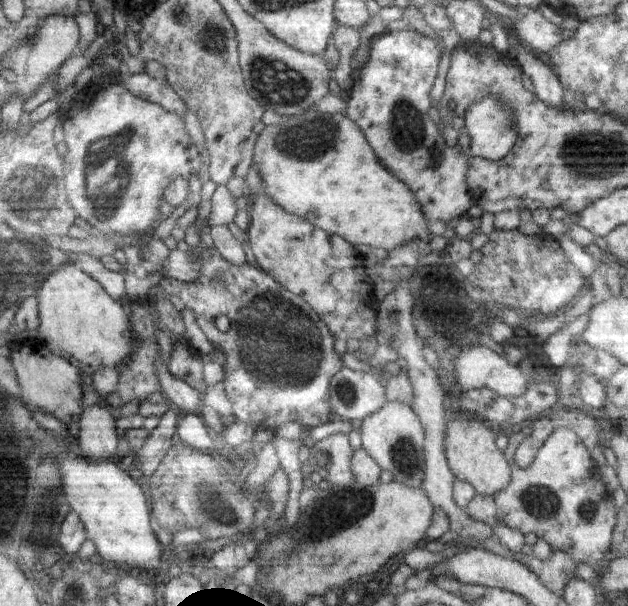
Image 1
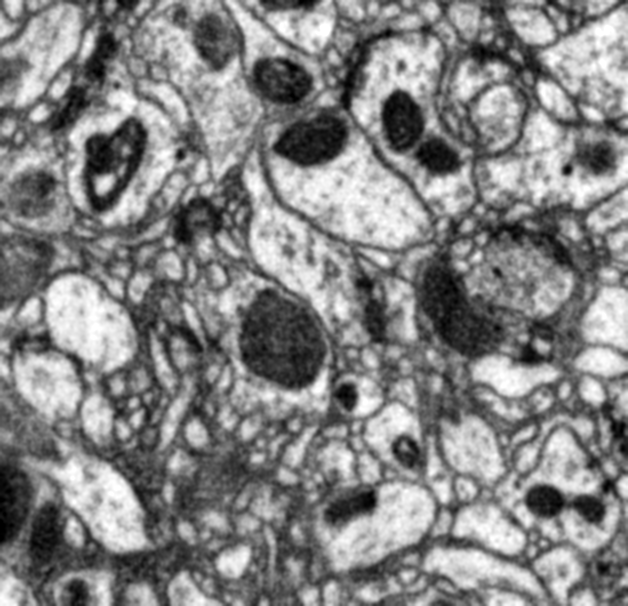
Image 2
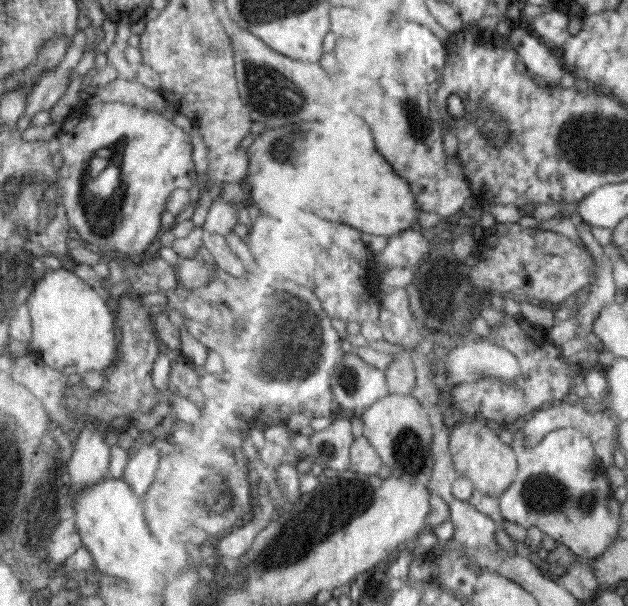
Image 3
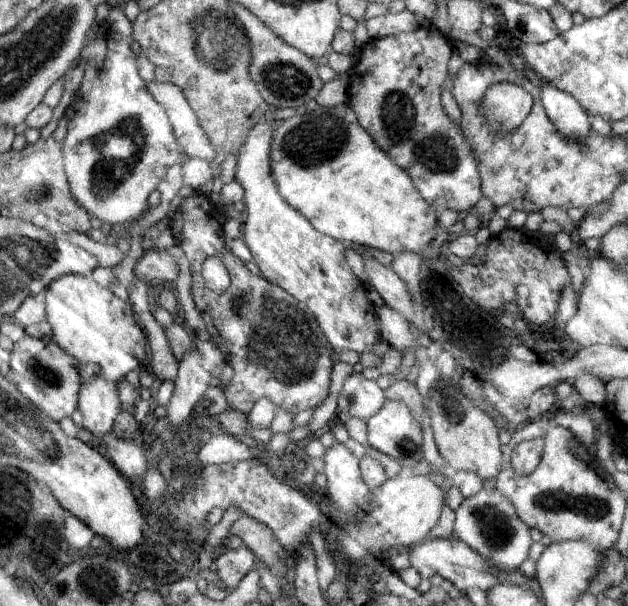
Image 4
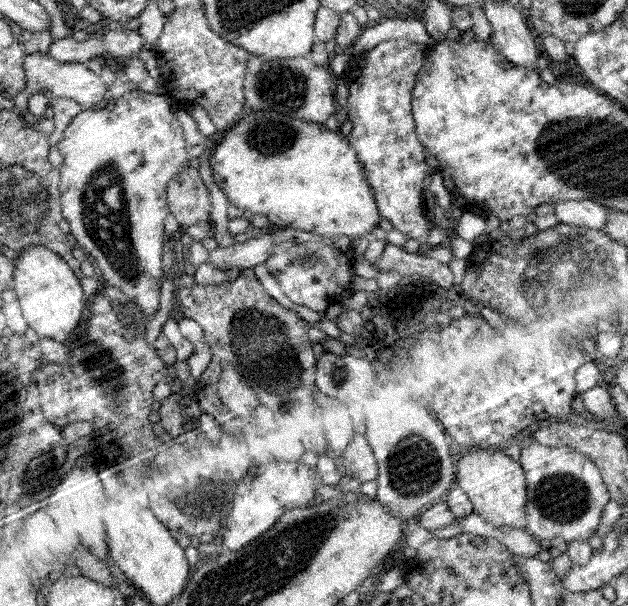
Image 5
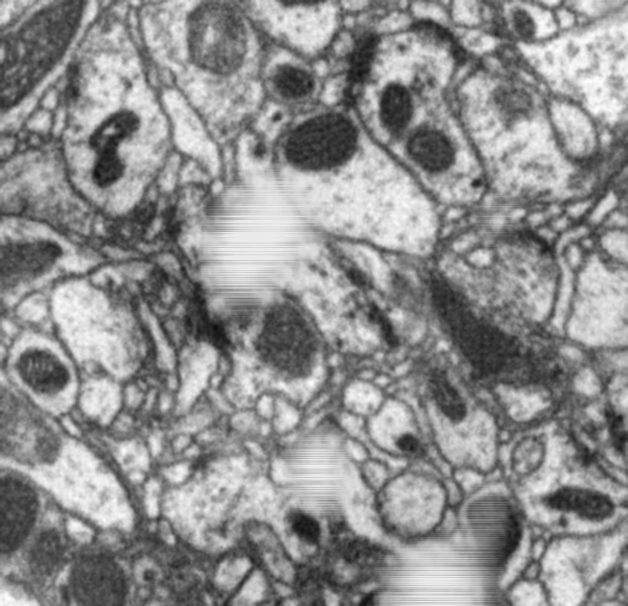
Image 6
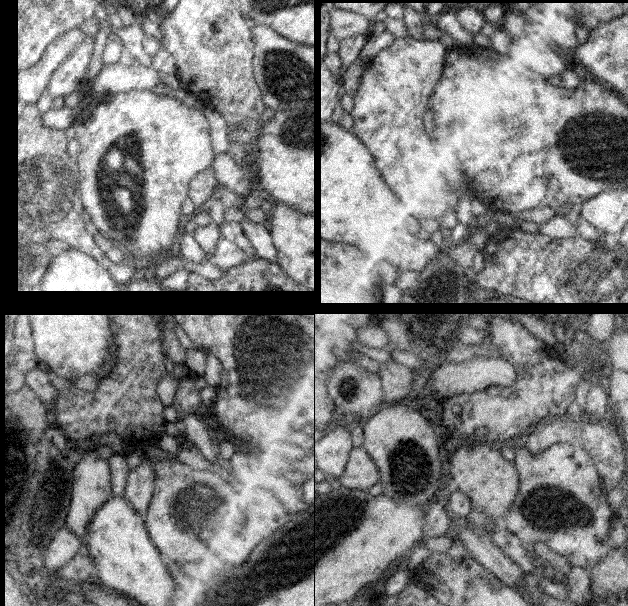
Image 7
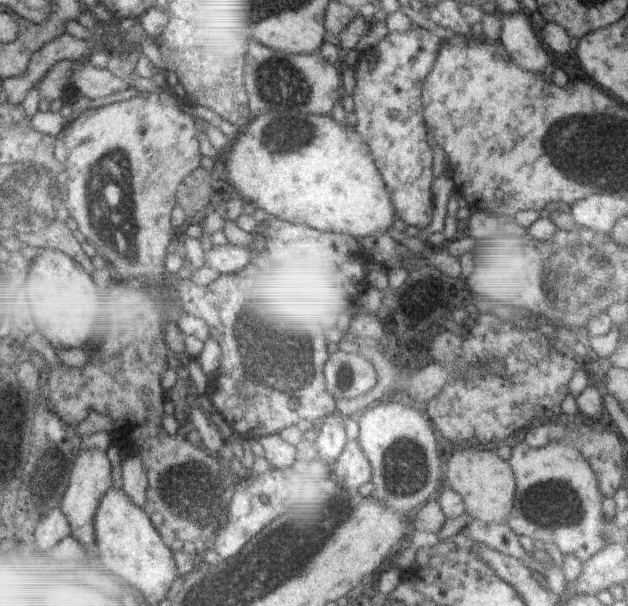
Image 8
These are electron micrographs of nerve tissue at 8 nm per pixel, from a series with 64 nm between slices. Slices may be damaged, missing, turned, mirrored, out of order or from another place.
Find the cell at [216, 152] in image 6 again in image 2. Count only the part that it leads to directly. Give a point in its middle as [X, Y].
[164, 92]

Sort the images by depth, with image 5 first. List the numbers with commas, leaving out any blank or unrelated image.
5, 8, 7, 3, 1, 2, 4, 6

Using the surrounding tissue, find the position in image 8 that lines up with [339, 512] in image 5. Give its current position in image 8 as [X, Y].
[331, 516]

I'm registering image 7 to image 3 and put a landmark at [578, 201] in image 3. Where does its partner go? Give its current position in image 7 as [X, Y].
[584, 206]

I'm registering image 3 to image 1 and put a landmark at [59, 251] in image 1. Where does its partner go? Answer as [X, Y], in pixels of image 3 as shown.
[55, 260]

